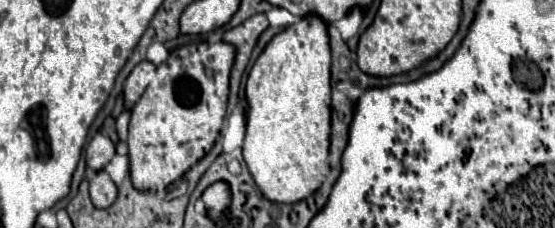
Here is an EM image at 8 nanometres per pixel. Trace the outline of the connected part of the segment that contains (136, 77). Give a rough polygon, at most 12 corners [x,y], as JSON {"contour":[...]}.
{"contour":[[140,61],[124,83],[128,109],[148,87],[156,65]]}

